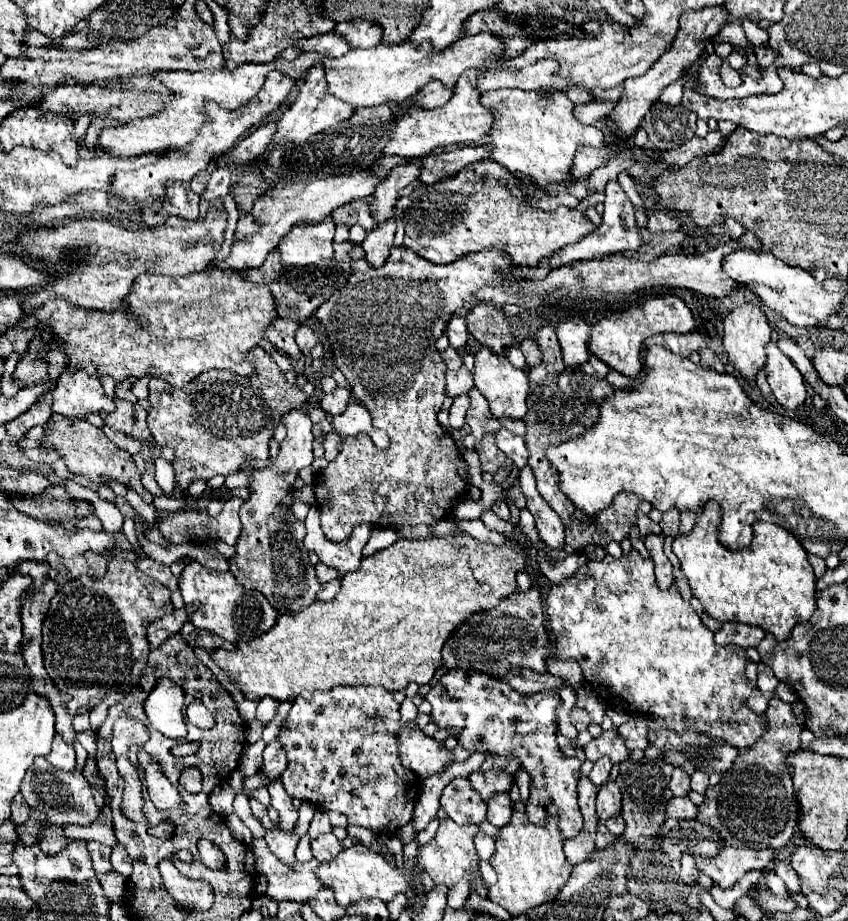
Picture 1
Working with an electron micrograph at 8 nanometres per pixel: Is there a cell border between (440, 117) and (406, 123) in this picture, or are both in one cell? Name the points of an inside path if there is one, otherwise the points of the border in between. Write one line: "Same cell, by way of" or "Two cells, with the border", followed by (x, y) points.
Same cell, by way of (413, 127)

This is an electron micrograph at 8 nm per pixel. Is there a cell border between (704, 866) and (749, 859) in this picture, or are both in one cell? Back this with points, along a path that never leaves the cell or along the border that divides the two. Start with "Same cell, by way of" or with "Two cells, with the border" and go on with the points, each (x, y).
Same cell, by way of (718, 876)

